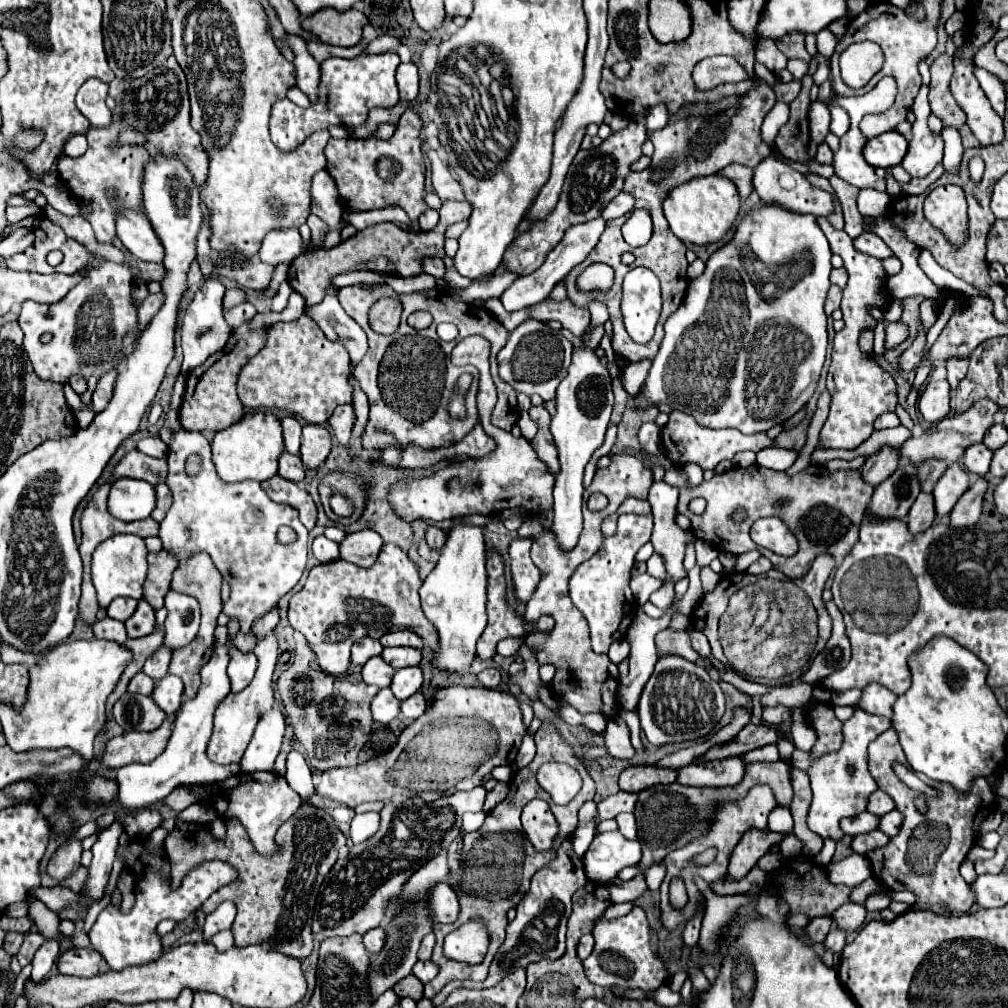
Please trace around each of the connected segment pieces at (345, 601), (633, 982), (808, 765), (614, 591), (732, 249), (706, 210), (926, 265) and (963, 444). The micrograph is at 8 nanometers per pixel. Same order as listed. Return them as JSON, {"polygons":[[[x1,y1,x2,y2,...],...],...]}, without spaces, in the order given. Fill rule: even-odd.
{"polygons":[[[385,543,375,565,363,569,343,559,321,563,309,571,303,591,295,593,289,603,289,623,307,637,325,673,343,675,349,669,351,645,361,637,379,639,389,631,411,629,431,651,437,649,439,635,423,615,419,603,421,587,419,567,395,543]],[[633,907,633,911,625,917,617,919,603,919,595,923,593,937,595,937,595,949,593,953,583,961,585,975,591,983,601,987,617,987,617,989,641,989,645,993,653,993,661,985,669,981,669,971,663,963,663,959,651,949,651,937,649,937,649,923,647,915,641,907]],[[855,707,855,715,843,723,843,747,835,753,823,755,819,759,813,759,809,751,795,749,793,751,793,767,805,771,811,781,811,791,813,791,813,801,809,807,807,815,807,825,813,833,821,835,823,839,833,839,841,841,843,831,839,827,839,821,843,817,855,817,867,809,869,795,875,791,875,779,871,777,867,769,867,745,883,731,891,727,887,717,871,715],[849,767,853,767,853,773,849,773]],[[621,515,617,521,617,535,605,537,601,549,583,561,569,579,569,595,573,605,585,615,591,629,591,645,595,653,607,653,609,645,625,637,633,621,637,601,629,589,629,577,635,563,635,553,651,539,653,515]],[[759,203,755,209,751,209,739,221,733,239,727,245,723,245,721,249,717,249,707,259,705,271,699,277,689,281,689,289,687,289,687,295,683,299,683,305,679,305,675,315,667,317,665,337,659,345,659,353,653,359,649,375,647,375,645,383,641,385,641,391,639,391,639,397,637,397,637,409,649,409,649,407,657,407,659,403,667,403,669,407,673,407,677,411,693,415,703,427,711,427,711,429,735,427,735,429,739,429,741,433,747,433,747,435,759,433,759,431,769,431,773,425,783,423,789,417,793,417,801,407,805,407,805,403,813,395,813,391,817,387,817,381,819,381,821,367,825,363,827,315,823,311,823,303,825,303,831,285,830,273,831,249,829,249,829,241,821,233,815,215,799,215,799,213,793,213,793,211,787,211,787,209,779,207,777,203,773,203,773,205]],[[715,173,707,177,695,177,683,185,677,185,677,189,671,189,671,193,663,201,663,213,669,221,671,231,685,243,697,243,707,245,719,241,735,223,739,213,739,195,731,179]],[[921,249,921,255,919,255,919,267,925,271,925,275,939,287,939,289,949,289,949,291,959,291,967,297,987,297,983,295,979,289,975,289,973,285,957,279,955,275,947,273,935,259,933,255,927,251,927,249]],[[979,399,971,409,967,409,965,413,961,415,955,415,955,417,945,417,941,419,939,423,931,425,931,429,927,429,919,439,911,437,903,443,903,449,901,449,901,455,907,457,911,463,919,465,921,461,925,459,945,459,945,461,957,461,965,449,973,443,979,443,983,441,983,435,985,431,993,425,995,421,995,415,999,411,999,405,995,405,991,399]]]}

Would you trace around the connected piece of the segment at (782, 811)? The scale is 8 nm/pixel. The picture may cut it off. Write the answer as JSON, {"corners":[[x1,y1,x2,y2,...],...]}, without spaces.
{"corners":[[775,807,769,815,767,829,781,833,781,835,791,835,793,833,793,817,789,813,789,807]]}

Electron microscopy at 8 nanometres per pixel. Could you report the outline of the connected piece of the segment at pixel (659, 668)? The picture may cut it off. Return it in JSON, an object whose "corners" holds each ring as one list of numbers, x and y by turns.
{"corners":[[669,655,657,661,653,675,643,689,637,713,641,729,655,747,695,741,707,737,715,729,717,721,725,713,725,697,719,683,713,681,701,665]]}

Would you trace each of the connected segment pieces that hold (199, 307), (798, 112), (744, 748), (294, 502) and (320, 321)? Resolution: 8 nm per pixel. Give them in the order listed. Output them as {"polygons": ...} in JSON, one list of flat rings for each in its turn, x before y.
{"polygons":[[[207,279,201,289,195,293,195,299,191,301,185,321,181,327,181,345,183,345,183,373,189,373,189,369,199,367,201,361,205,361,209,355,217,353,227,345,227,337,231,337,231,329,223,319,223,293,225,285,219,279]],[[811,75,803,77,803,87,799,97,789,105,791,107,791,117,789,121,779,129,777,137,775,137,775,147,777,151,791,159,791,161,799,161,799,163,807,163,805,159,805,149,809,143,809,121,807,121,807,111,809,111,809,91,811,91,813,79]],[[745,725,737,737,733,737,731,741,727,743,721,743,721,745,715,745,711,747,703,757,699,757,695,763,707,763,711,759,727,759,727,757,735,757,735,755,741,755,741,753,747,753,751,749,757,749,757,747,763,747,763,745,769,745,769,743,777,743,779,739,779,731,777,729,771,729,771,727,765,727,765,725]],[[275,475,267,481,263,481,261,485,275,503,287,503,287,505,299,509,300,521,309,531,316,526,318,513,316,504,310,494,305,489,301,489,297,483]],[[327,295,319,305,305,305,303,313,311,317,331,341,339,341,357,365,367,353,367,337,359,325,339,305,335,295]]]}

